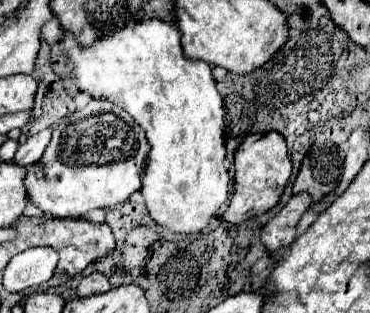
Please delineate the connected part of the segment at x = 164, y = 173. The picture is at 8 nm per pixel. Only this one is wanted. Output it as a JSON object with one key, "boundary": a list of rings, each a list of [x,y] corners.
{"boundary":[[[143,19],[141,23],[133,25],[133,27],[125,27],[121,31],[115,31],[113,35],[109,37],[103,37],[99,39],[95,45],[91,47],[81,47],[81,45],[75,45],[71,51],[69,51],[69,59],[71,63],[75,65],[75,75],[73,75],[73,81],[75,85],[89,93],[91,97],[97,97],[97,99],[107,99],[119,107],[123,107],[143,129],[145,129],[145,135],[147,135],[147,141],[151,145],[151,153],[149,153],[149,161],[147,161],[147,169],[145,169],[145,175],[143,175],[143,187],[141,187],[141,193],[145,197],[145,205],[149,209],[149,215],[163,227],[175,231],[175,233],[197,233],[201,231],[209,219],[219,211],[219,207],[227,201],[227,191],[229,191],[229,173],[223,165],[225,161],[225,139],[223,139],[223,129],[225,129],[225,111],[223,111],[223,99],[215,87],[215,79],[211,75],[211,67],[209,63],[205,61],[197,61],[197,59],[189,59],[183,55],[183,49],[181,49],[181,41],[179,41],[179,31],[175,25],[171,23],[165,23],[165,21],[159,21],[159,19]]]}

